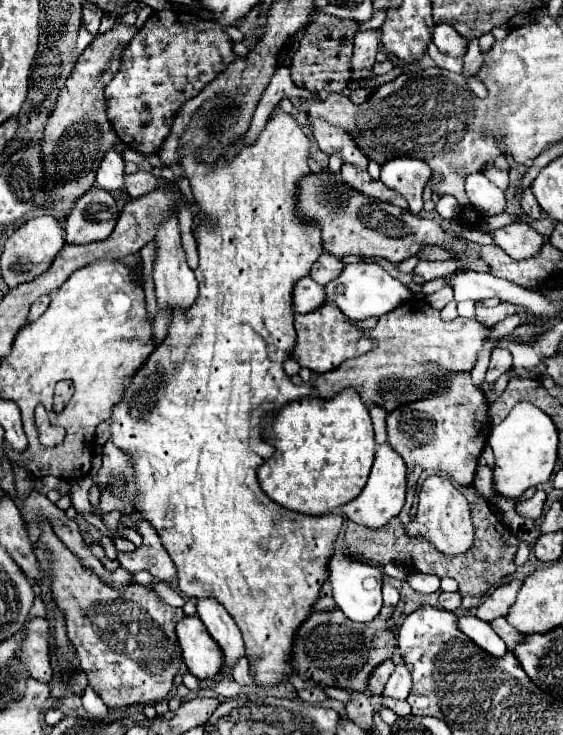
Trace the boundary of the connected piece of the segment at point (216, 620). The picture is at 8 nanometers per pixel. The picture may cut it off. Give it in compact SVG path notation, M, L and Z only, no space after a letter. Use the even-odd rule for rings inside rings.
M199 598L197 600L197 616L207 626L209 634L225 652L225 668L223 674L233 668L233 664L245 656L245 644L241 632L227 610L213 598Z

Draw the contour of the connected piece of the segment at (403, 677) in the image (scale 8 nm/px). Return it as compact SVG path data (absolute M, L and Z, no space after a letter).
M399 662L393 670L393 674L389 676L389 682L385 684L385 690L383 694L385 696L391 696L391 698L401 698L405 700L407 694L411 690L411 674L409 674L409 668L405 662Z

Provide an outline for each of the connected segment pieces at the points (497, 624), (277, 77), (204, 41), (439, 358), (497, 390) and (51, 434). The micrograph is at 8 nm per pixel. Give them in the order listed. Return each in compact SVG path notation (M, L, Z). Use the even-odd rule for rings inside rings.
M495 618L491 624L493 624L493 630L503 638L503 642L507 644L509 650L511 650L517 642L523 640L523 634L517 632L513 626L509 626L509 624L505 622L505 618Z
M279 66L267 86L267 90L263 92L257 108L255 108L255 114L253 114L253 120L251 120L251 126L249 126L249 132L245 136L245 142L253 142L257 138L257 132L265 126L267 118L271 116L271 110L283 100L283 98L293 98L293 96L301 96L303 90L299 90L291 76L289 76L289 68L287 66Z
M177 10L153 12L153 16L149 16L143 28L133 36L133 42L129 42L129 46L123 50L121 68L115 74L115 78L105 86L107 116L119 140L125 146L145 156L157 152L171 130L175 112L187 100L197 96L219 72L223 72L227 64L233 62L233 58L235 54L231 50L231 40L219 24L211 24L209 20L205 22L197 16L191 16L189 12L177 12Z
M413 298L401 304L397 310L379 318L377 326L363 330L365 336L375 340L375 348L363 356L345 360L339 368L317 374L313 378L313 388L319 392L319 398L329 400L345 388L359 392L365 404L379 404L383 410L391 412L405 402L413 402L433 390L429 382L431 376L425 374L427 362L437 362L447 372L471 370L475 366L477 354L483 348L483 342L491 336L491 330L481 326L477 320L455 318L445 322L439 310L431 308L425 300Z
M509 370L509 372L505 372L505 374L502 374L497 379L493 392L486 397L488 404L492 404L504 392L509 382L509 378L511 378L511 370Z
M41 404L35 408L35 424L39 428L39 442L43 446L53 448L53 446L57 446L57 444L63 442L65 430L63 428L51 428L49 420L45 418L45 406L41 406Z

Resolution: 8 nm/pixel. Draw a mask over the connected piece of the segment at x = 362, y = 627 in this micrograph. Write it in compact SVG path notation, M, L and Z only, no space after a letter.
M339 608L333 612L313 612L295 632L293 648L291 648L291 664L299 676L305 680L327 684L345 690L365 690L367 678L371 670L387 660L393 658L395 652L395 634L391 628L385 628L385 620L393 614L393 608L379 614L377 622L359 624L349 620Z

